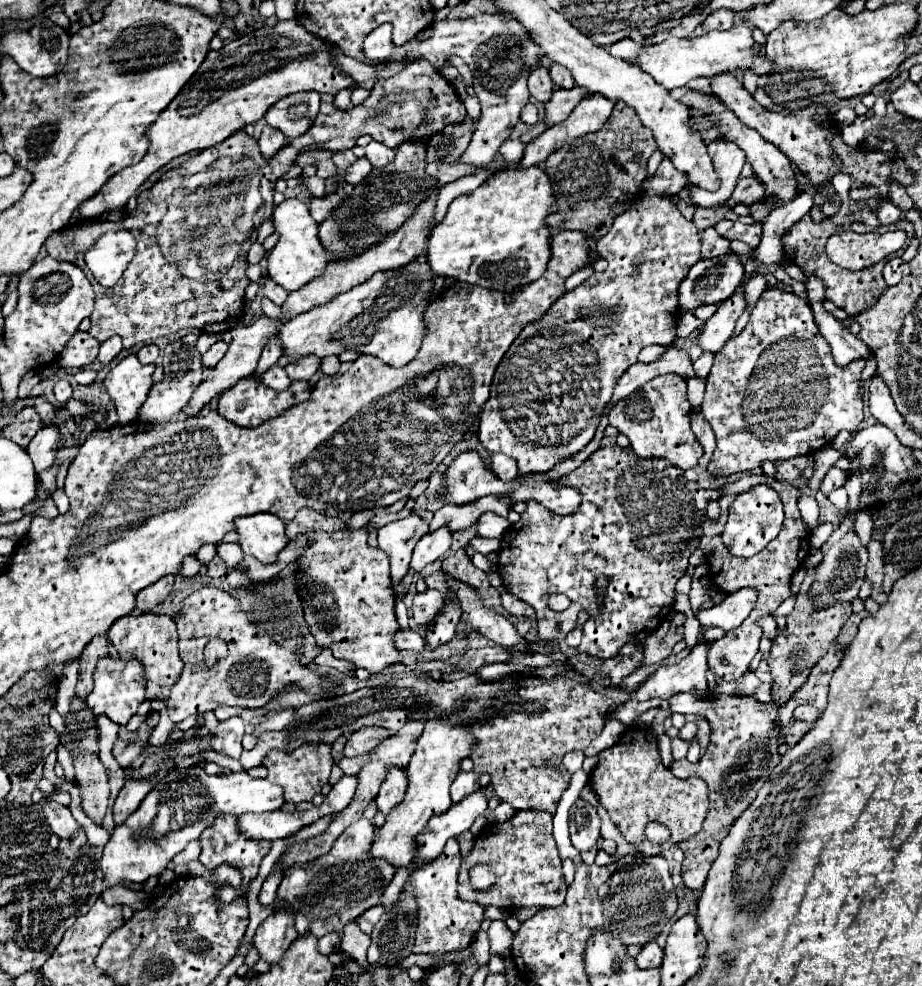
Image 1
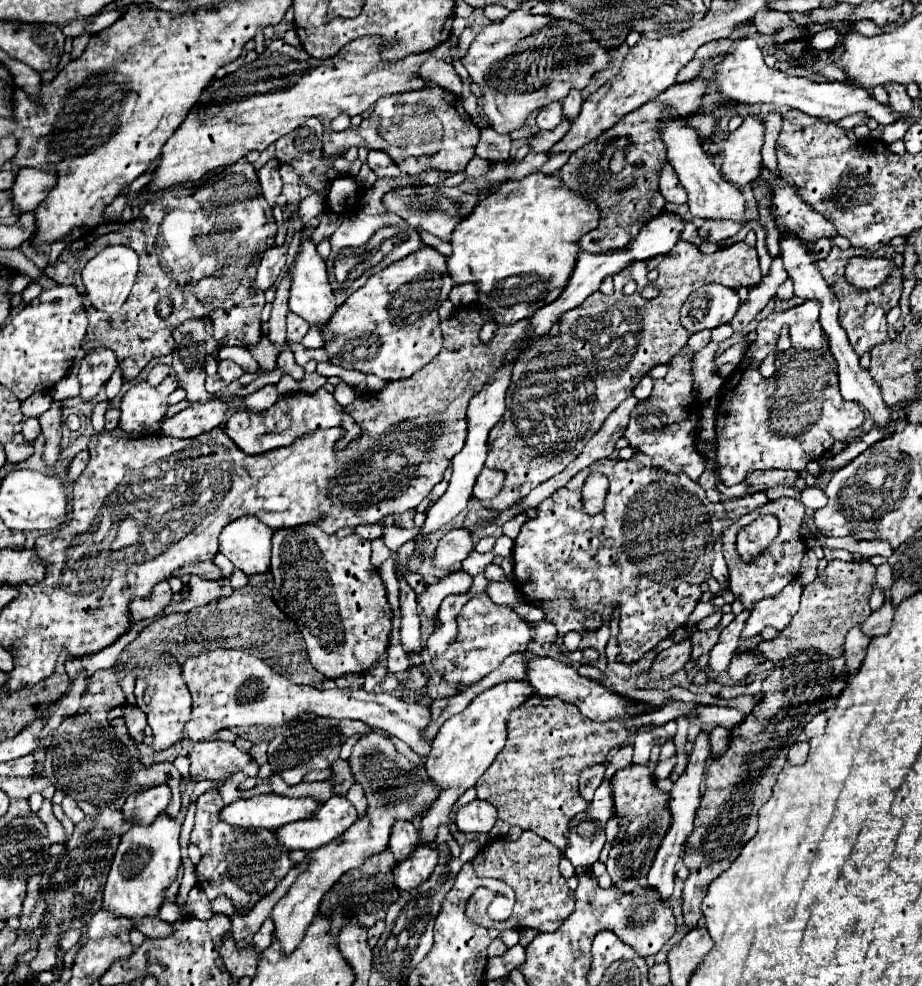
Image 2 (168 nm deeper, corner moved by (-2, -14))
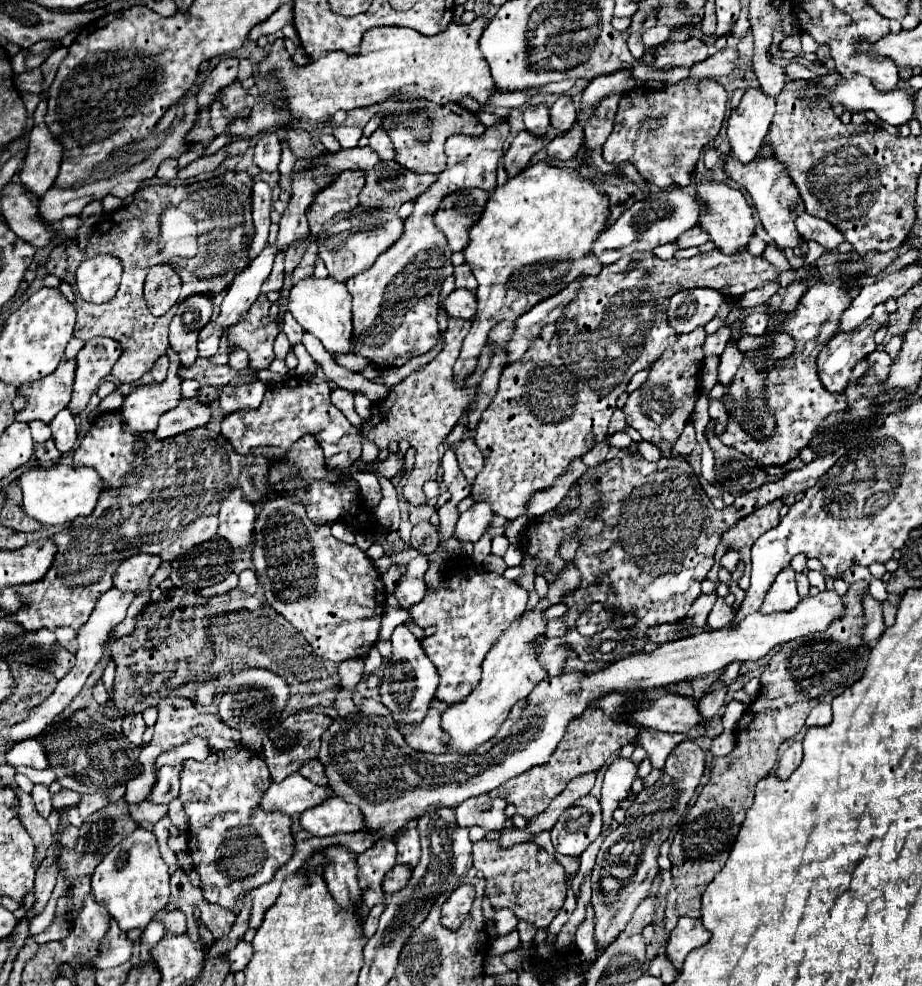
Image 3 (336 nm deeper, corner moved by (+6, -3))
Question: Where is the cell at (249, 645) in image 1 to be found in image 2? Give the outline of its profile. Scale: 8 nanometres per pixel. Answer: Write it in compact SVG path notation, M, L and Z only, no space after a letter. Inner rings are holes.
M207 650L197 658L189 658L183 664L183 680L193 696L191 720L185 724L185 736L193 742L209 740L223 728L285 726L303 712L315 712L323 718L351 718L371 728L385 730L403 740L421 758L431 752L431 740L423 736L431 720L431 706L407 704L391 694L365 692L363 688L317 690L311 686L297 686L245 650Z

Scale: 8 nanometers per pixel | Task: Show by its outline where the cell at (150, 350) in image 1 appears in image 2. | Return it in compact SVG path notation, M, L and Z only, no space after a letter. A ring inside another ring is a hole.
M157 364L151 372L149 372L149 378L147 378L147 382L149 384L161 384L161 380L167 376L167 374L171 374L171 368L169 366L165 366L165 364Z

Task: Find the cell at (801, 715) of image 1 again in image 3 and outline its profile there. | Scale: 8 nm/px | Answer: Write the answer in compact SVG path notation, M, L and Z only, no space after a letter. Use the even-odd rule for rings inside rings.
M821 703L815 709L811 709L805 725L807 727L811 727L811 725L827 725L829 721L831 721L831 705L829 703Z

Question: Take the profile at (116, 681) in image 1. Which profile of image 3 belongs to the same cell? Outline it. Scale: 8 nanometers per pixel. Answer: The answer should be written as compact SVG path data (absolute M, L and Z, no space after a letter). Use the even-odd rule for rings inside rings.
M125 715L123 717L123 735L133 743L133 745L141 745L143 735L145 731L145 721L141 715Z

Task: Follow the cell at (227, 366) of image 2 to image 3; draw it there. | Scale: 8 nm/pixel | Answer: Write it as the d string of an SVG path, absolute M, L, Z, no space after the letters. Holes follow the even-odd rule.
M233 349L233 351L229 353L229 367L231 367L231 369L241 371L241 369L245 369L247 365L249 365L249 359L247 359L247 353L245 353L243 349Z

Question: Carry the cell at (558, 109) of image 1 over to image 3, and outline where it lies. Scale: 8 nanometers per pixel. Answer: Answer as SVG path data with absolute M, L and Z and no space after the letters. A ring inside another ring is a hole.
M519 131L517 137L513 139L511 147L507 149L505 157L503 157L503 163L505 163L505 169L507 169L509 177L513 177L521 169L525 169L525 165L531 159L531 155L537 153L539 149L543 149L545 141L547 141L547 135L545 137L535 137L529 131Z

